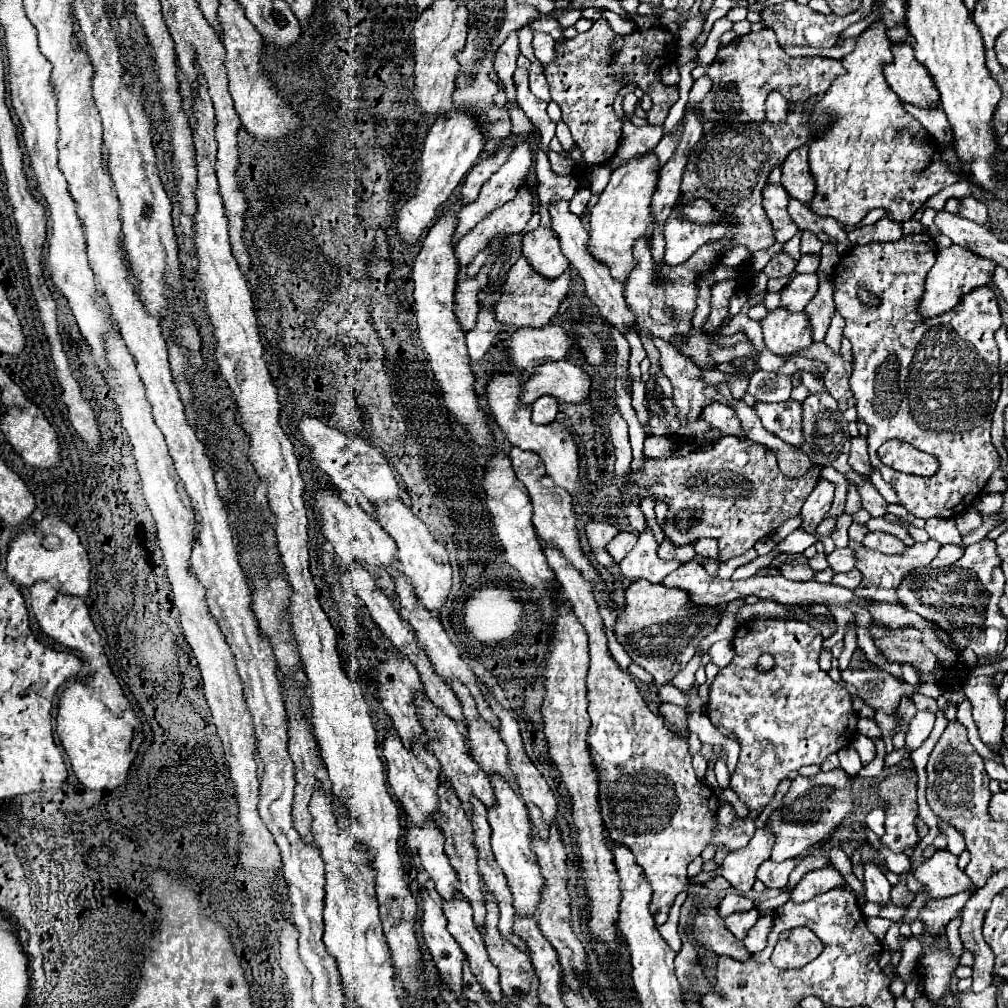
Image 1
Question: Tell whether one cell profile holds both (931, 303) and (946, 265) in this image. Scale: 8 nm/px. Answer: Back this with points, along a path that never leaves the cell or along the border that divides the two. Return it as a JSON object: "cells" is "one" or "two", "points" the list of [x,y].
{"cells":"one","points":[[936,284]]}

